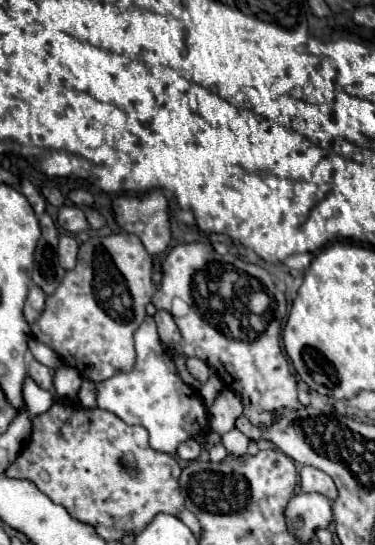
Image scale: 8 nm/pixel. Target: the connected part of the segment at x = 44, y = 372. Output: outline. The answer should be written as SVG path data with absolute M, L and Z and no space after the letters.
M32 359L28 363L28 375L38 383L38 387L42 387L44 391L52 391L54 393L54 377L52 377L52 371L46 365L42 365L36 359Z

